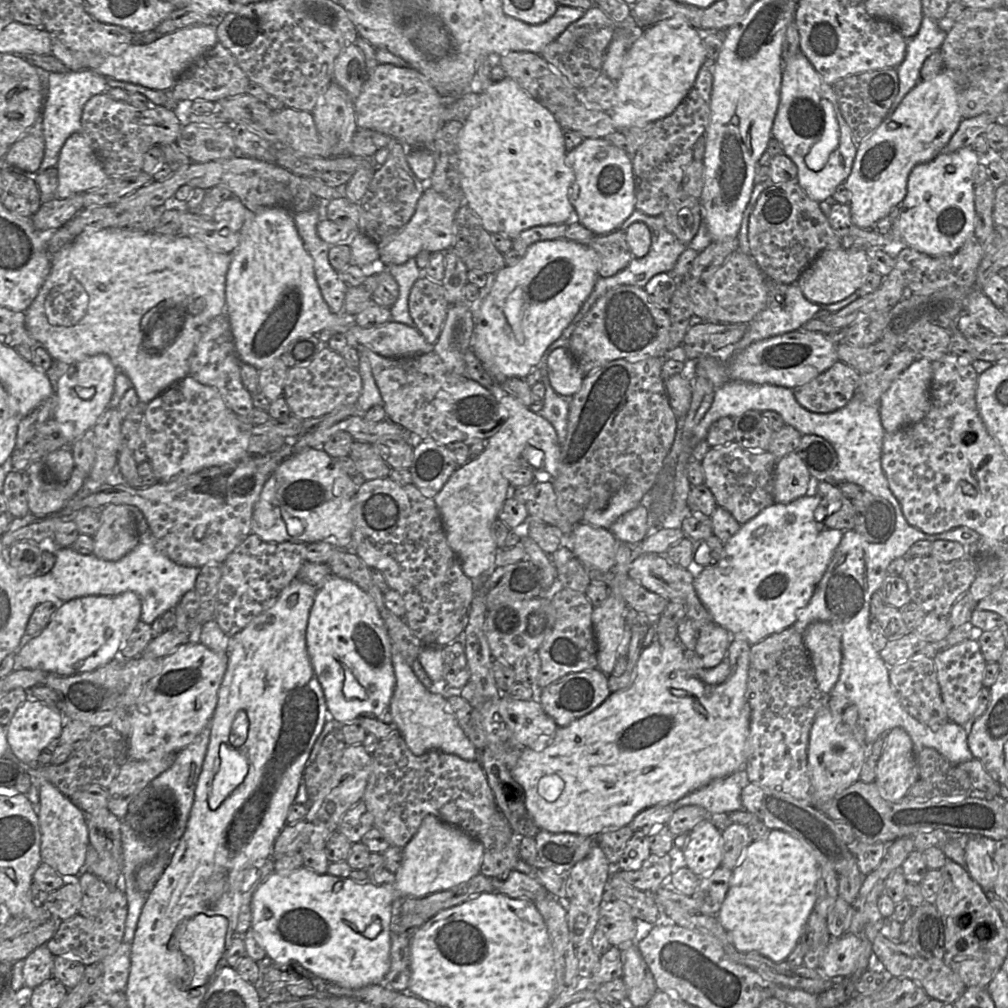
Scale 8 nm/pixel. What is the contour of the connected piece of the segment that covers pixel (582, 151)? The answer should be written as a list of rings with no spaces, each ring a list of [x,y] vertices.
[[[588,138],[567,152],[565,159],[579,186],[579,195],[574,201],[578,222],[598,236],[618,230],[635,210],[632,158],[605,139]]]

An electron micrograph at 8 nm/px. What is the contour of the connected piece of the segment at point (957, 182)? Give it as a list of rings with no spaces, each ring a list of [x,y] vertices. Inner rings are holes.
[[[965,147],[951,153],[941,152],[933,160],[916,165],[908,177],[906,197],[898,205],[901,208],[899,240],[906,246],[930,256],[955,253],[974,233],[975,185],[973,171],[979,164],[979,156],[972,147]]]

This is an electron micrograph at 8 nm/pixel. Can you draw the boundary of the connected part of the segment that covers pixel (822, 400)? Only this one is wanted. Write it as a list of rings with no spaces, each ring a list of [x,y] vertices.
[[[838,361],[810,382],[792,390],[798,403],[808,411],[831,413],[851,401],[860,378],[855,369]]]

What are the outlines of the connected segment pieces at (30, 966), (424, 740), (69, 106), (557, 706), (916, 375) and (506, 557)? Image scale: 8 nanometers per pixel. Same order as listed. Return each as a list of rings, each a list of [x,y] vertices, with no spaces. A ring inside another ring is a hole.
[[[46,945],[40,946],[24,960],[23,979],[26,987],[35,989],[53,977],[55,956]]]
[[[393,643],[392,665],[395,686],[389,711],[397,726],[398,733],[403,737],[410,751],[419,756],[431,750],[438,750],[447,754],[457,755],[467,761],[478,760],[477,749],[458,724],[447,699],[439,694],[430,692],[419,681]]]
[[[94,70],[67,71],[66,73],[52,72],[49,75],[49,90],[42,114],[45,139],[44,157],[38,171],[31,174],[32,177],[48,168],[57,166],[60,151],[66,140],[72,134],[80,132],[82,129],[81,119],[86,102],[94,95],[105,93],[107,88],[121,88],[130,94],[140,93],[146,96],[153,106],[164,106],[172,110],[175,109],[178,102],[171,96],[171,91],[153,90],[130,82],[123,82],[112,78],[107,79]]]
[[[597,667],[562,677],[545,688],[538,690],[536,699],[540,702],[546,714],[555,721],[558,727],[565,727],[572,721],[595,710],[610,694],[608,675]]]
[[[920,358],[901,373],[882,395],[880,401],[880,418],[885,434],[921,421],[930,409],[930,387],[933,379],[933,363]]]
[[[499,394],[499,412],[502,419],[501,428],[487,440],[485,450],[478,458],[458,467],[433,498],[442,519],[447,542],[458,558],[464,574],[471,579],[484,577],[495,567],[528,559],[521,543],[510,549],[499,550],[491,532],[492,523],[498,519],[505,500],[511,495],[511,486],[503,474],[504,470],[507,467],[523,467],[534,473],[535,480],[537,477],[546,477],[552,481],[558,470],[561,447],[557,432],[548,420],[507,394]]]

